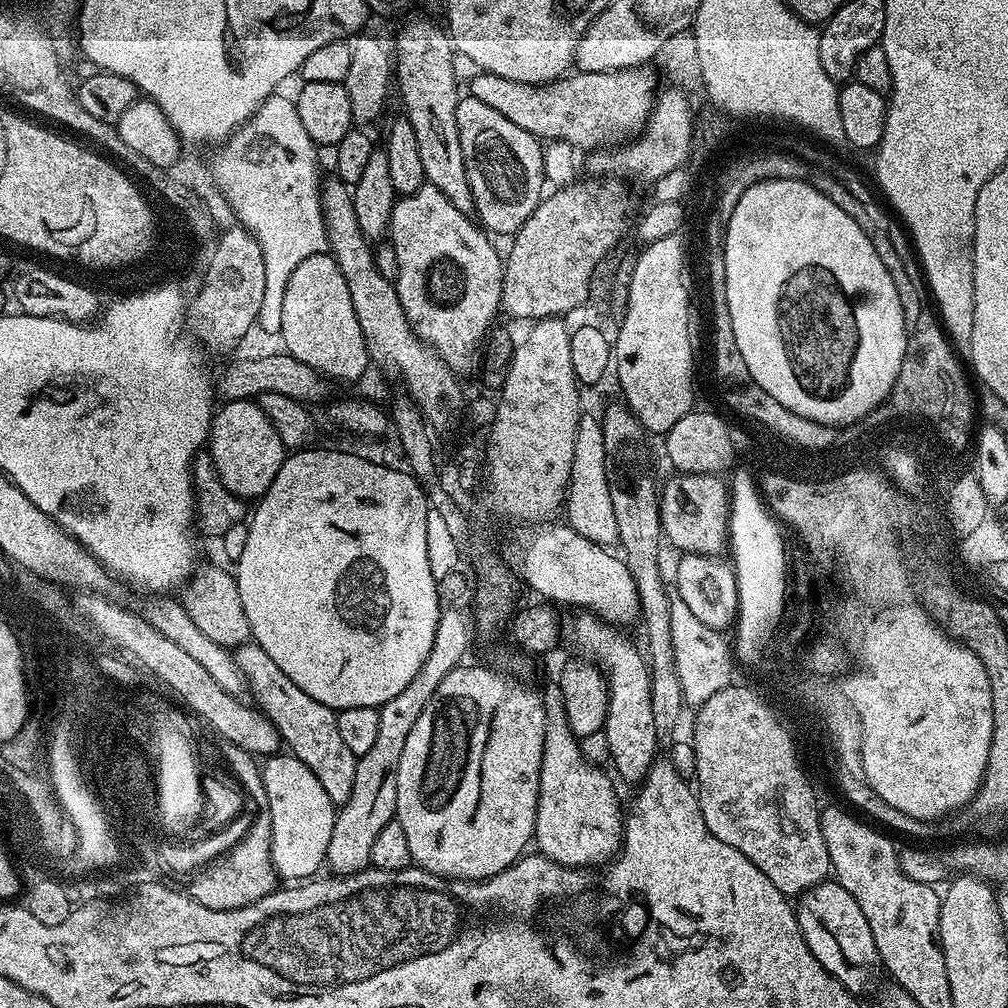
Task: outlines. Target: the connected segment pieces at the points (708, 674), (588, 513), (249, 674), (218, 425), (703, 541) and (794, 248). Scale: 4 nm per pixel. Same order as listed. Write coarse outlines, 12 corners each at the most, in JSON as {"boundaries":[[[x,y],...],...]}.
{"boundaries":[[[672,598],[674,666],[685,705],[733,683],[717,629]],[[581,415],[568,527],[617,543],[602,423]],[[255,642],[234,655],[287,751],[341,806],[358,757],[336,712]],[[255,399],[215,413],[212,465],[236,496],[259,498],[286,447]],[[685,472],[659,493],[660,526],[680,554],[723,557],[729,485]],[[807,180],[725,226],[753,385],[871,417],[910,332],[896,279]]]}

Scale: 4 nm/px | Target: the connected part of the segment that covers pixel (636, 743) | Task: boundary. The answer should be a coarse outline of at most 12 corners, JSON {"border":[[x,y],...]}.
{"border":[[575,613],[572,640],[608,682],[615,775],[636,786],[658,745],[649,665],[617,625]]}

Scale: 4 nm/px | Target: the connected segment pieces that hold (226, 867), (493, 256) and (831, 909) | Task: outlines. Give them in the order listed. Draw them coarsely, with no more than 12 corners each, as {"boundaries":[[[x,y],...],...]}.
{"boundaries":[[[252,834],[186,891],[236,910],[276,891],[272,838]],[[427,182],[392,211],[394,283],[418,338],[475,373],[504,264]],[[834,878],[799,897],[796,921],[846,990],[866,991],[880,954]]]}

